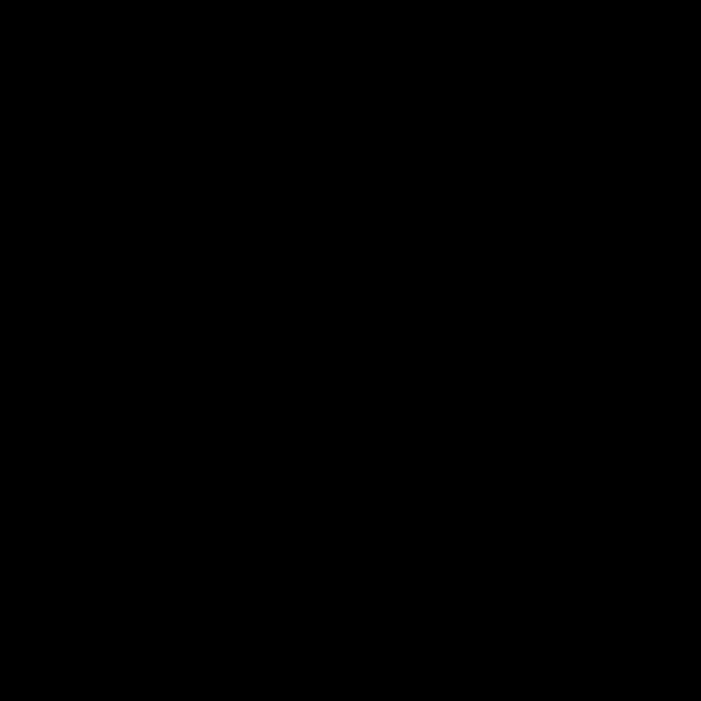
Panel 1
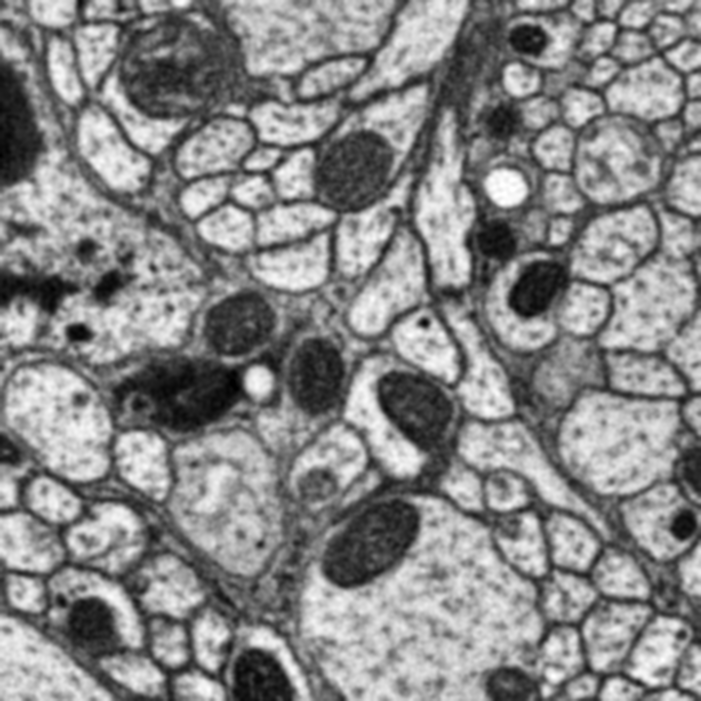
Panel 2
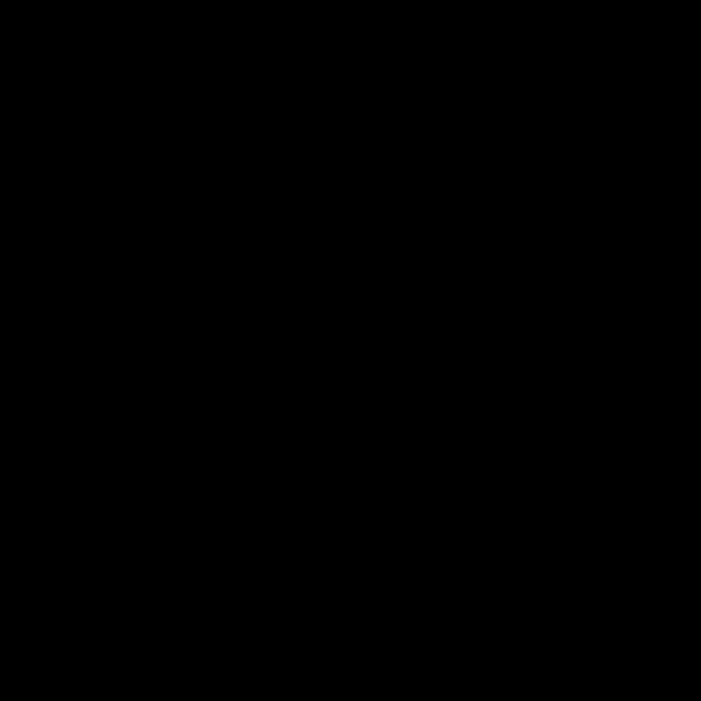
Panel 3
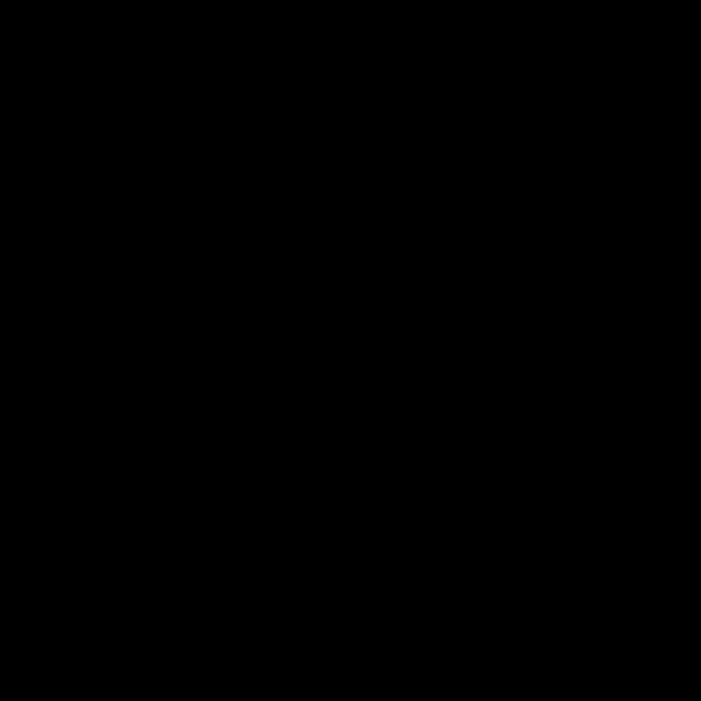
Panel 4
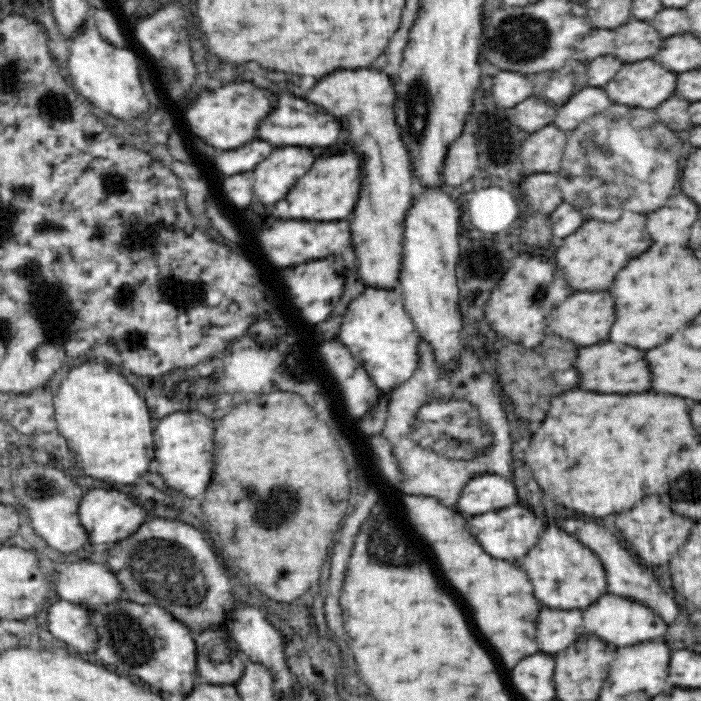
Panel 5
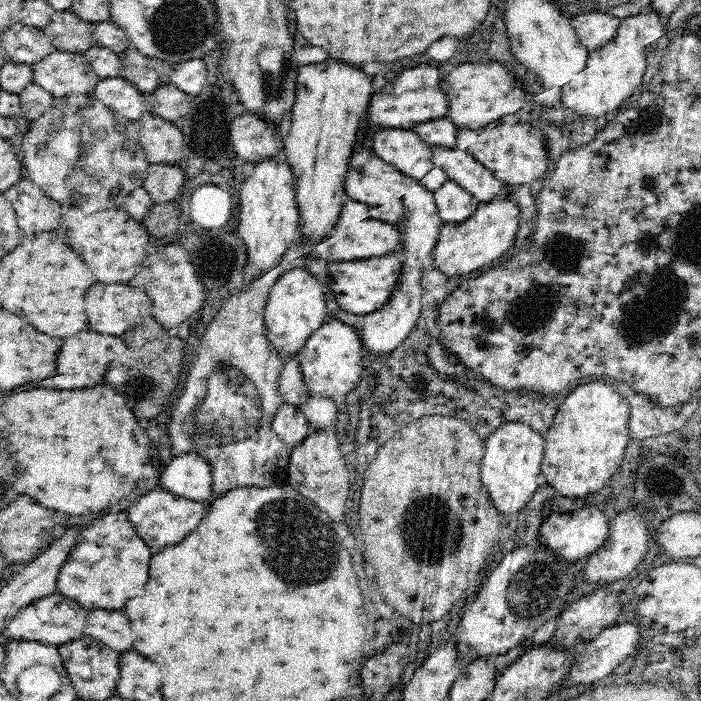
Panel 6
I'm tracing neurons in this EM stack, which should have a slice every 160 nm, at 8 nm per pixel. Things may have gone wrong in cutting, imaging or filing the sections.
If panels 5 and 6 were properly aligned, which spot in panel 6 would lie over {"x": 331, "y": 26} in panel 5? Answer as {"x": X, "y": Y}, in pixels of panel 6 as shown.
{"x": 366, "y": 13}

